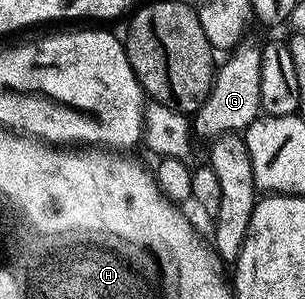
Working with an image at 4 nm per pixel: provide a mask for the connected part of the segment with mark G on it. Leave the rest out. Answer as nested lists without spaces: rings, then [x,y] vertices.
[[[248,39],[234,46],[225,62],[215,69],[213,86],[207,99],[200,106],[191,121],[196,138],[211,141],[223,135],[236,134],[248,129],[261,113],[261,50],[262,46],[252,45]]]

